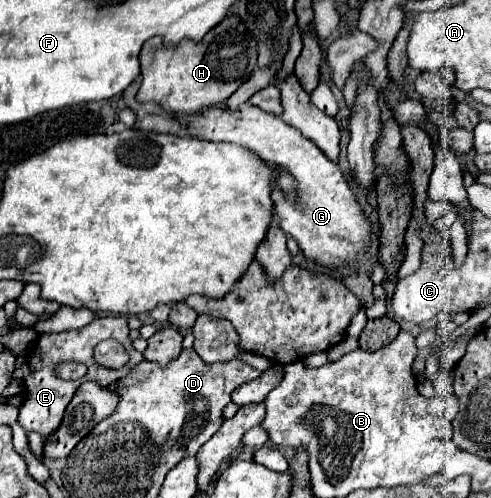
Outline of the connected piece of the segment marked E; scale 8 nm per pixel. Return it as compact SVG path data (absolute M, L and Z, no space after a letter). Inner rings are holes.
M107 316L107 318L95 318L93 322L89 322L85 328L81 330L71 330L71 332L59 332L59 334L41 334L29 354L29 368L31 368L31 374L23 380L23 386L25 386L25 400L23 400L23 406L19 410L19 422L23 424L23 428L29 432L29 430L37 430L43 438L49 436L49 432L53 432L53 428L57 428L57 424L61 424L61 418L63 418L63 412L67 408L67 404L71 402L75 390L79 388L81 380L73 380L73 382L67 382L67 380L61 380L55 376L53 368L57 362L67 362L67 360L75 360L75 362L85 362L85 366L89 368L87 374L81 378L81 380L89 380L89 378L99 378L99 384L101 386L111 386L115 384L117 380L121 380L121 376L127 376L129 370L135 368L137 362L143 362L143 354L137 352L129 340L129 326L127 326L127 318L123 316ZM107 338L117 338L121 340L121 344L125 347L125 350L129 352L129 362L119 368L119 370L111 370L111 368L105 368L101 364L97 364L93 360L93 348L107 340Z

